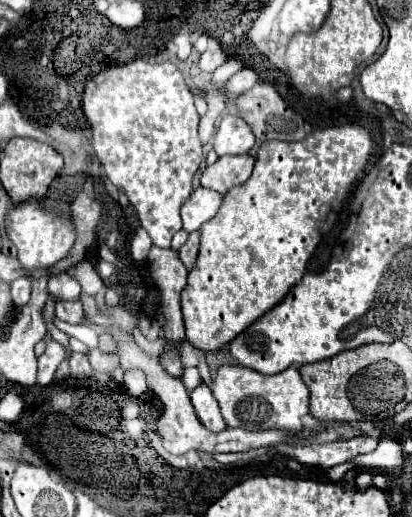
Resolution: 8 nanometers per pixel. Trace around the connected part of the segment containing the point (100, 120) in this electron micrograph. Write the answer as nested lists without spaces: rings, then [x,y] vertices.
[[[133,60],[129,64],[103,70],[91,78],[85,86],[81,108],[93,130],[93,152],[99,158],[107,178],[113,182],[113,186],[125,192],[153,244],[159,248],[169,248],[173,234],[181,230],[179,208],[193,192],[191,182],[203,158],[201,140],[197,136],[199,114],[193,106],[193,94],[189,92],[183,74],[171,62],[151,64],[147,60]]]

